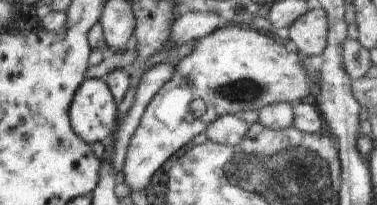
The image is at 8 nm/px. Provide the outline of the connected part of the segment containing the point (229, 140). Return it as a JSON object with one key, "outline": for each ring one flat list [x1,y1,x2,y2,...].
{"outline":[[236,115,220,116,206,128,206,136,215,144,237,146,245,138,249,125]]}

